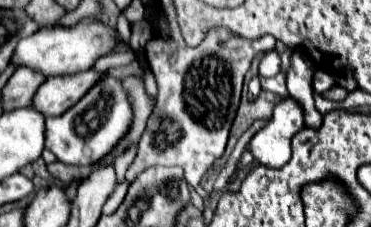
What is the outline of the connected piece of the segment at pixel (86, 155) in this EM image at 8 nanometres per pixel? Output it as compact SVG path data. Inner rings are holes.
M112 75L94 85L72 109L58 117L46 119L46 149L66 165L92 165L112 151L120 137L132 125L132 107L122 89L122 83Z

